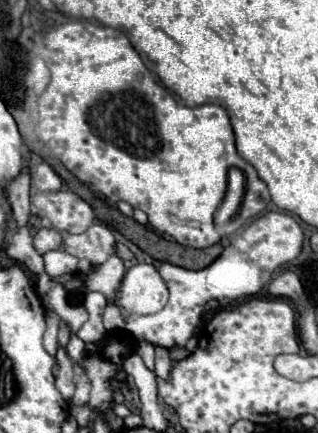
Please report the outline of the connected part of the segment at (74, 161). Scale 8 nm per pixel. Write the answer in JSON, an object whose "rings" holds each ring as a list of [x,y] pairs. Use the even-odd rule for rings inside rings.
{"rings":[[[66,21],[48,31],[36,51],[52,73],[50,85],[38,97],[38,137],[82,183],[92,185],[114,203],[126,201],[134,209],[142,209],[156,231],[174,237],[184,247],[196,249],[220,241],[212,215],[224,199],[228,167],[238,167],[246,175],[246,193],[238,215],[230,221],[228,233],[234,233],[248,219],[258,215],[258,211],[266,209],[270,203],[268,187],[258,177],[256,169],[236,153],[232,125],[224,107],[212,103],[186,107],[178,103],[164,85],[152,79],[152,73],[122,31],[90,21]]]}

